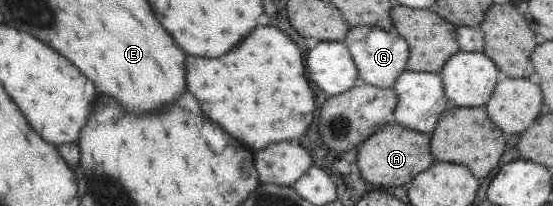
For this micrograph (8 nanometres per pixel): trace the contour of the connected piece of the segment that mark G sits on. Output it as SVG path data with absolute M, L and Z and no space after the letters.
M355 26L347 32L347 38L343 40L343 44L355 63L358 83L391 89L397 76L405 71L408 46L405 39L395 32L389 34L389 32L383 32L375 26Z

